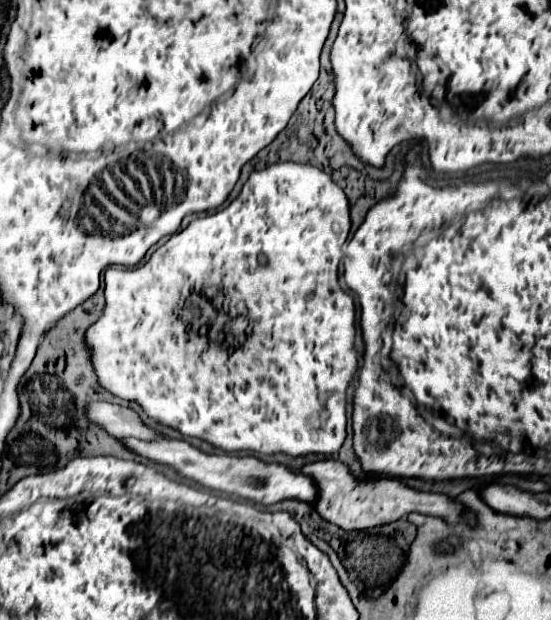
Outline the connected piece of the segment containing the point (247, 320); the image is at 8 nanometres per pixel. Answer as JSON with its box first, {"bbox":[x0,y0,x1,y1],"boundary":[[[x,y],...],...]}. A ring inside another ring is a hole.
{"bbox":[84,161,358,457],"boundary":[[[284,161],[284,163],[274,163],[268,169],[262,171],[252,171],[248,181],[244,183],[240,195],[222,211],[214,215],[206,215],[202,219],[192,221],[184,231],[172,235],[160,249],[152,253],[152,257],[134,269],[116,269],[110,267],[104,273],[106,281],[106,307],[102,317],[90,325],[84,333],[86,345],[90,349],[90,363],[94,367],[94,373],[98,377],[98,385],[112,393],[114,397],[122,401],[132,401],[138,403],[148,419],[152,419],[156,425],[170,427],[180,431],[186,437],[198,437],[206,443],[210,443],[216,449],[234,453],[234,451],[256,451],[262,455],[278,455],[284,453],[288,457],[306,457],[310,453],[316,455],[334,455],[342,447],[346,439],[346,391],[348,385],[356,373],[358,367],[358,353],[354,347],[356,339],[356,307],[354,307],[354,297],[346,293],[340,283],[338,283],[338,265],[342,259],[342,245],[350,233],[350,203],[344,191],[332,181],[332,177],[314,165],[308,163],[294,163],[294,161]],[[218,285],[222,291],[216,299],[216,305],[224,309],[226,313],[238,313],[232,315],[230,321],[224,321],[224,339],[220,339],[224,345],[220,347],[208,347],[208,333],[206,329],[198,331],[196,339],[188,337],[188,325],[184,325],[186,315],[184,313],[194,313],[188,321],[196,321],[198,313],[192,305],[192,293],[200,293],[202,287]],[[240,301],[242,309],[230,311],[232,305]],[[234,349],[240,349],[240,355],[230,355]]]}

